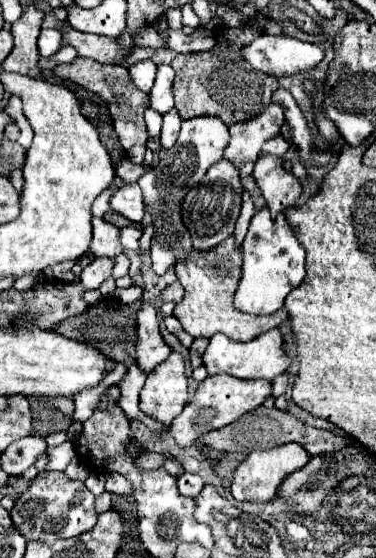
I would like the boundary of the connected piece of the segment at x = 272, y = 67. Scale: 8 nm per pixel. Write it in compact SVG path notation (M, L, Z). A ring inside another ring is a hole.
M262 33L250 45L242 47L240 53L254 69L272 77L308 71L324 59L324 51L314 43L266 33Z

